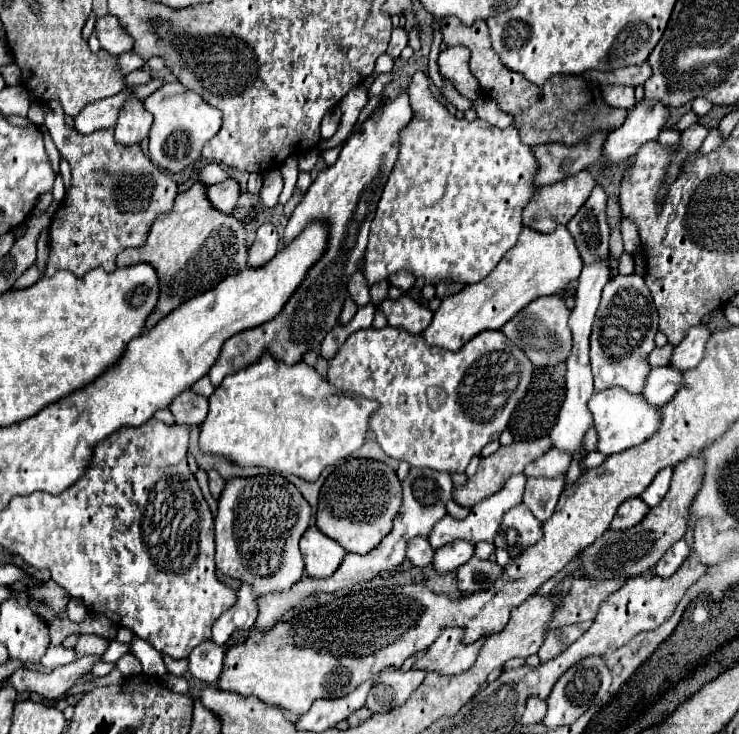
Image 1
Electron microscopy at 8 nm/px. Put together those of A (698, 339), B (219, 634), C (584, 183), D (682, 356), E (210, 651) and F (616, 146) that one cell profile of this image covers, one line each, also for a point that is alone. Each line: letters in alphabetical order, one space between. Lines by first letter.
A D
B
C
E
F

